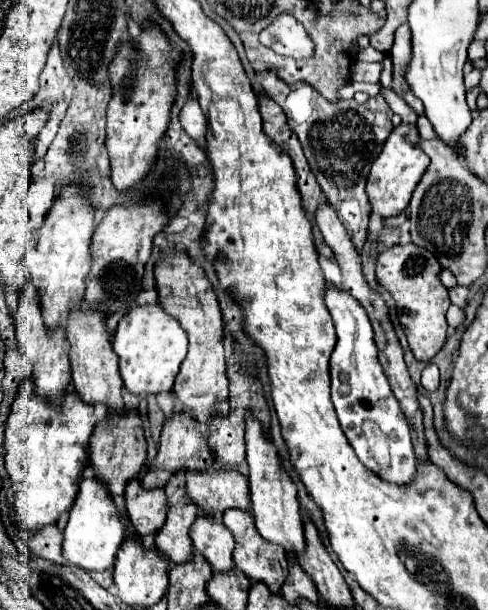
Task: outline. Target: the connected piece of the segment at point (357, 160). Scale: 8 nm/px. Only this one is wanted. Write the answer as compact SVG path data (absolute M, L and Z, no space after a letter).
M261 71L259 77L265 93L285 111L289 127L297 133L311 171L317 177L317 183L327 195L329 203L337 207L337 215L345 223L353 239L353 247L357 249L357 253L361 253L363 243L367 239L367 223L371 215L369 199L365 195L365 181L373 159L381 153L381 147L393 129L393 113L387 101L377 95L369 97L365 103L357 103L353 99L329 103L313 87L305 83L301 83L299 87L287 85L285 81L277 79L273 71Z

